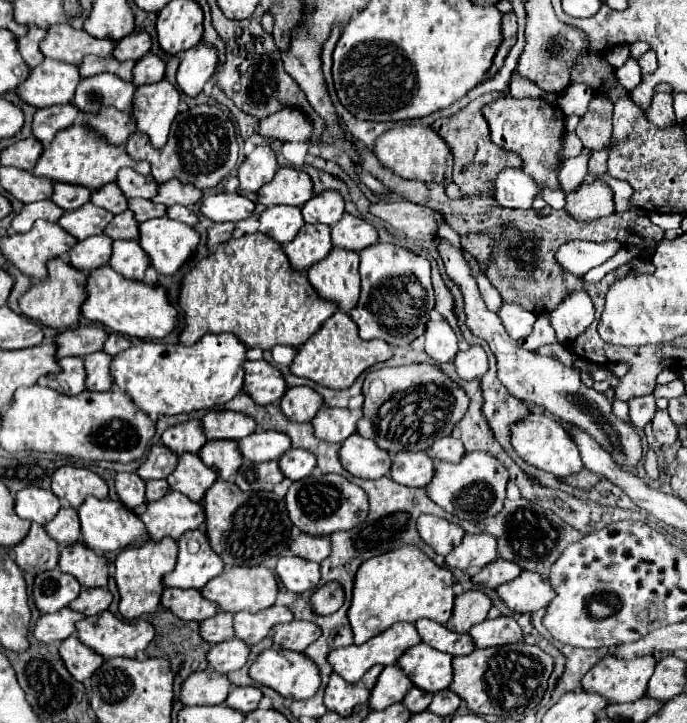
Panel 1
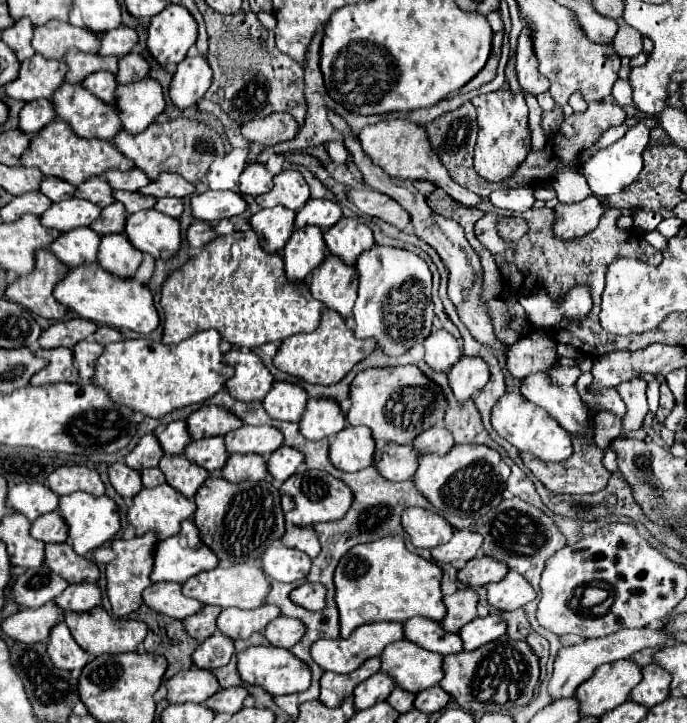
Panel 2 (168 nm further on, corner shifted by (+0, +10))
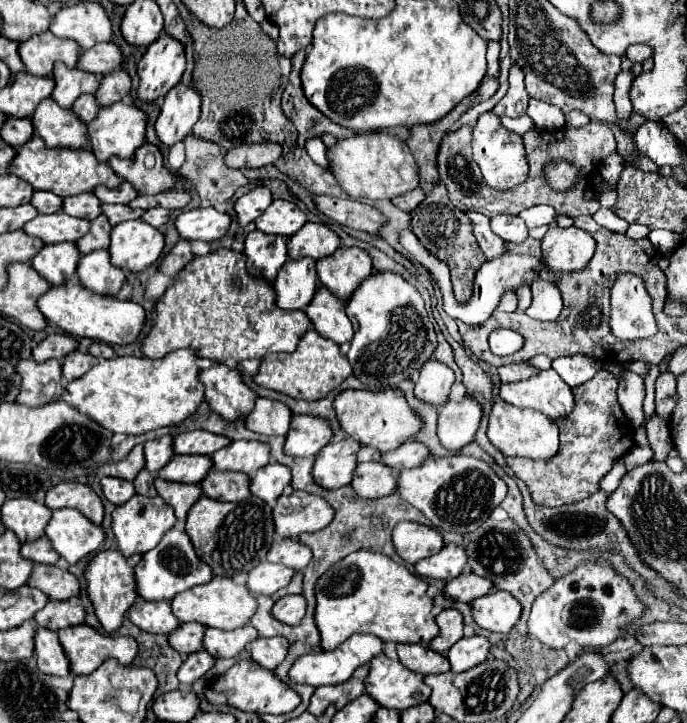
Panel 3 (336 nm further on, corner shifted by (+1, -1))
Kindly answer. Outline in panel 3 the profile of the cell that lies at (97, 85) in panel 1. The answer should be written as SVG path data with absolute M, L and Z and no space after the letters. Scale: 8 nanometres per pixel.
M85 94L85 96L81 96L81 98L73 104L71 110L73 110L83 122L91 122L91 120L95 120L95 116L97 116L97 112L99 112L95 94Z

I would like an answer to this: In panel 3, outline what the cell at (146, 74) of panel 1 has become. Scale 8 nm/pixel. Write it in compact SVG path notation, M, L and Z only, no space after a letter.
M119 68L119 70L103 76L101 86L99 86L95 96L97 96L97 102L101 106L109 106L113 102L127 98L129 92L131 92L131 76L123 68Z

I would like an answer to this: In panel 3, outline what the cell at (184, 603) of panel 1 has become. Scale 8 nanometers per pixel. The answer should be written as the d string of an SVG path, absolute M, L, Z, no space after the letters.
M139 598L129 608L127 616L135 626L153 634L171 634L173 630L179 628L179 620L177 616L173 616L169 602L151 602L151 600L147 602Z

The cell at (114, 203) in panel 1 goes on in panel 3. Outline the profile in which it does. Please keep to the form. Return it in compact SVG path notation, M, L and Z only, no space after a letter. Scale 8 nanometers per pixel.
M93 192L77 194L63 200L63 212L69 216L85 218L85 220L95 220L101 214L101 202Z

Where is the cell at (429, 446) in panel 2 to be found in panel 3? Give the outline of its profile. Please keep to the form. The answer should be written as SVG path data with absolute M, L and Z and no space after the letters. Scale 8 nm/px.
M407 440L405 444L401 444L397 450L393 452L385 452L381 462L389 464L391 468L395 468L397 472L401 472L403 468L417 468L419 464L423 464L427 458L431 458L431 450L417 440Z

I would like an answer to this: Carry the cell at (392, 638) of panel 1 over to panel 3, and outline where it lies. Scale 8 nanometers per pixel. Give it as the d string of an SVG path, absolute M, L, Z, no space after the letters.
M353 634L339 648L335 648L333 652L313 652L313 654L301 656L293 664L293 668L289 670L289 676L295 682L311 684L315 688L323 686L323 684L343 684L345 680L349 680L353 676L353 672L361 664L369 664L381 652L383 652L383 640L375 640L375 636L369 636L369 634Z

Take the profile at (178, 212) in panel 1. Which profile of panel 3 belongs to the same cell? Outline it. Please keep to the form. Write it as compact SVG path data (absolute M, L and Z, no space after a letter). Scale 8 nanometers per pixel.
M151 208L151 210L147 210L143 214L141 220L145 220L147 224L151 224L153 228L161 228L169 220L169 210L165 210L165 208Z

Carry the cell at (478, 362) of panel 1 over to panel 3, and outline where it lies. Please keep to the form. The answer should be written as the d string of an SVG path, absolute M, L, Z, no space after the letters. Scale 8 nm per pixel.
M465 394L461 402L447 400L439 412L437 434L447 450L459 450L469 444L477 432L483 408L475 396Z

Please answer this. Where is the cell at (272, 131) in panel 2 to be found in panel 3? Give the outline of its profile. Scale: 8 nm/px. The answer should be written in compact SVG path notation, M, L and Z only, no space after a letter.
M257 142L257 144L243 144L231 148L225 156L225 164L231 168L259 168L273 164L281 156L281 146L273 142Z

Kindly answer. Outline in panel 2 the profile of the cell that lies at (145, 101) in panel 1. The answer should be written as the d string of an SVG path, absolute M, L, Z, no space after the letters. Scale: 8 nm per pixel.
M150 77L118 85L114 103L120 123L128 133L142 133L166 107L160 83Z

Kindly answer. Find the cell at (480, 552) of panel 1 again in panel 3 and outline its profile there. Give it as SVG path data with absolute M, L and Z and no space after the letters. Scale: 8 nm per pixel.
M445 544L441 552L423 558L415 564L415 572L423 578L439 578L449 581L457 578L467 564L467 552L459 544Z

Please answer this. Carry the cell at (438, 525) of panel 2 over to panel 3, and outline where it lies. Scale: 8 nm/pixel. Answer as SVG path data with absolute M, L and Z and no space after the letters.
M399 522L393 528L393 544L405 562L415 564L431 554L437 554L445 542L441 532L431 526L417 522Z

